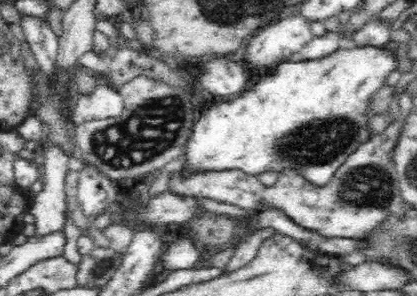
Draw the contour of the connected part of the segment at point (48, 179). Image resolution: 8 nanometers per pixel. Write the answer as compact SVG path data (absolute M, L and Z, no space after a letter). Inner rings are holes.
M51 145L45 151L41 166L43 189L35 194L33 205L28 211L35 217L33 238L42 238L50 233L60 232L66 222L65 176L69 169L69 157L62 145Z

